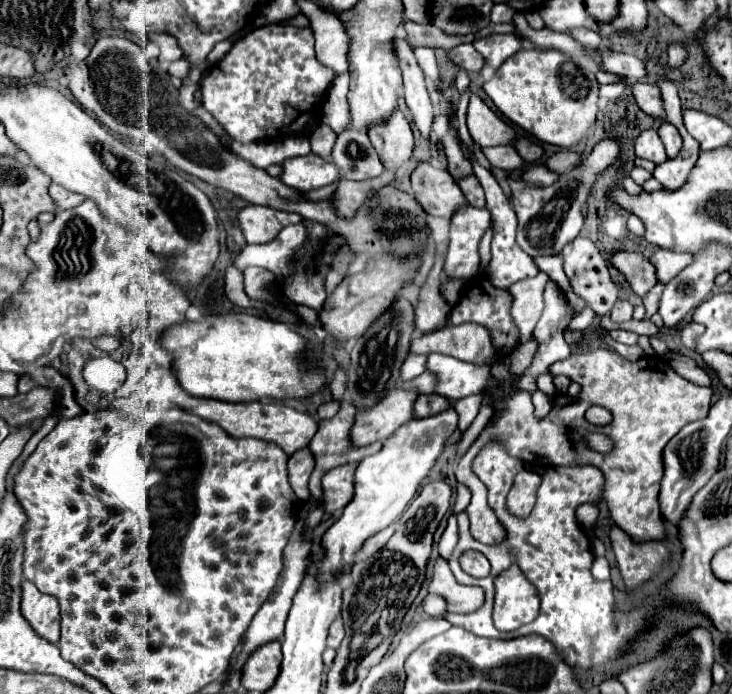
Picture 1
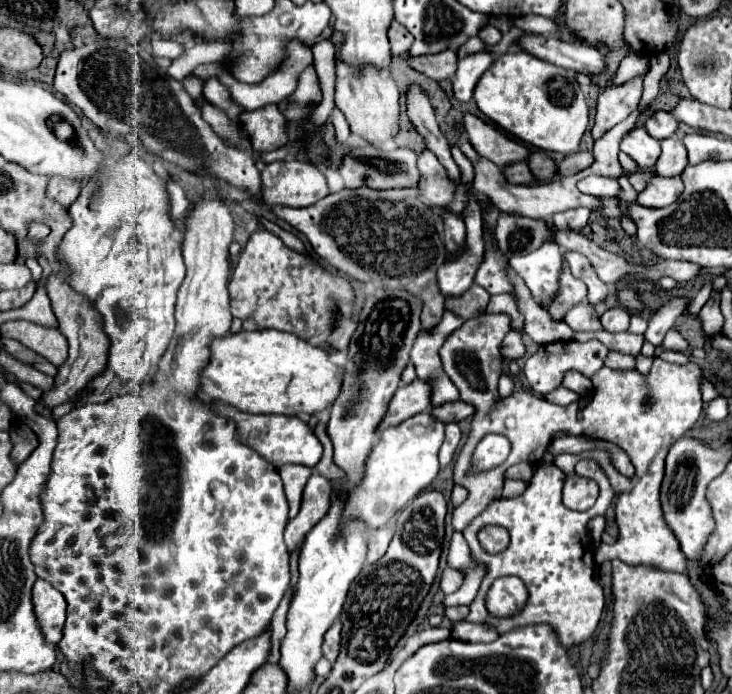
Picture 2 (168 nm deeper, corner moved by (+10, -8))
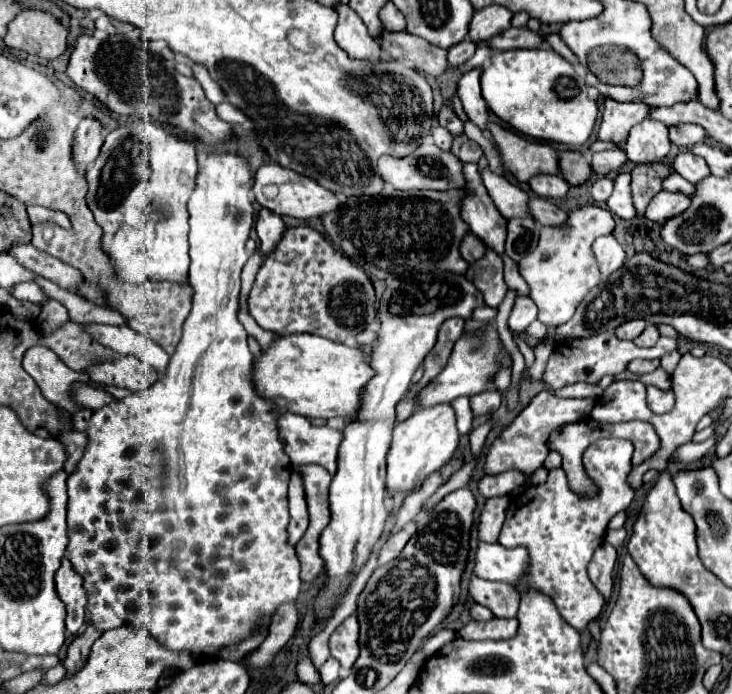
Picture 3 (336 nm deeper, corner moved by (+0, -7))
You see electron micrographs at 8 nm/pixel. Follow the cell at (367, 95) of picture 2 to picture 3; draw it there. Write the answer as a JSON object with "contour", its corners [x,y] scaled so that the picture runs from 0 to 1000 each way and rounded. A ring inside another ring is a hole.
{"contour":[[[462,1],[456,7],[456,16],[462,19],[462,36],[456,45],[459,62],[484,85],[503,85],[503,88],[516,88],[522,73],[519,65],[511,53],[505,53],[500,36],[486,24],[484,13],[478,7]]]}

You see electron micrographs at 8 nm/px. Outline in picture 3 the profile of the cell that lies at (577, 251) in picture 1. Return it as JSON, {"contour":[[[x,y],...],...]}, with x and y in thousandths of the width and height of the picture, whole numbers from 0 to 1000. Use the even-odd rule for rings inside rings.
{"contour":[[[839,339],[817,341],[814,350],[811,350],[811,367],[814,367],[814,373],[817,373],[822,402],[828,402],[833,393],[839,393],[844,385],[850,385],[852,373],[855,373],[852,359],[850,359],[847,350],[839,344]]]}

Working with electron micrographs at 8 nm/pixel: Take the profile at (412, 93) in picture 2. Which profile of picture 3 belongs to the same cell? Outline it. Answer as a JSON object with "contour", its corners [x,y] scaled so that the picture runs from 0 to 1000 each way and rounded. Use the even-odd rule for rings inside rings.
{"contour":[[[645,235],[634,238],[634,252],[639,255],[637,275],[639,287],[631,295],[631,313],[639,318],[642,333],[661,347],[664,356],[689,367],[689,347],[691,347],[691,316],[683,310],[678,295],[672,293],[667,275],[658,267],[653,252],[653,241]]]}

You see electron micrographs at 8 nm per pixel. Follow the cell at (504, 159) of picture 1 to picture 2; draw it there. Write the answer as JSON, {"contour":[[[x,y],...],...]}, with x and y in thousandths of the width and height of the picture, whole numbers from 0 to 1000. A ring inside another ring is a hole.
{"contour":[[[719,233],[694,236],[694,239],[689,242],[689,254],[691,254],[691,259],[697,259],[699,265],[724,265],[724,262],[730,262],[730,254],[727,254],[727,248],[724,248],[724,242],[721,242]]]}

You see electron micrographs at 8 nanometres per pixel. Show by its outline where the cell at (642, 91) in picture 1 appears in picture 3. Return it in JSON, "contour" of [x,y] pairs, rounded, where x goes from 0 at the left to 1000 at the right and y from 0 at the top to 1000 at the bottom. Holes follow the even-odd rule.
{"contour":[[[923,180],[915,186],[915,203],[926,212],[945,212],[951,206],[959,206],[964,200],[964,189],[954,180]]]}

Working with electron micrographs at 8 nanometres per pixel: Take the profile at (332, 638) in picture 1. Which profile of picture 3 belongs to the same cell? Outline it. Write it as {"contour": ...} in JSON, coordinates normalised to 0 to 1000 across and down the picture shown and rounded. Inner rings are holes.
{"contour":[[[478,886],[475,892],[470,892],[459,909],[451,918],[451,944],[456,950],[464,952],[464,958],[470,961],[470,967],[481,967],[481,958],[486,955],[486,947],[492,944],[492,932],[489,932],[489,889]]]}

